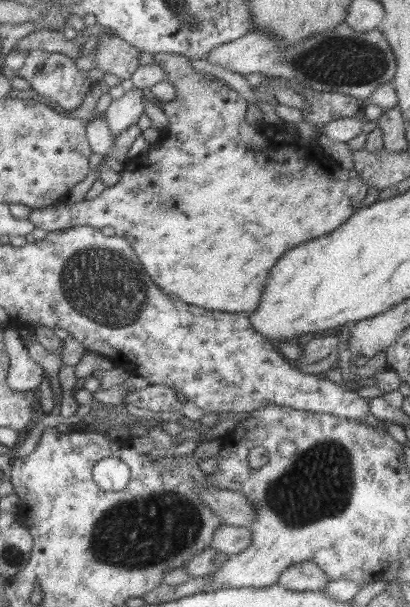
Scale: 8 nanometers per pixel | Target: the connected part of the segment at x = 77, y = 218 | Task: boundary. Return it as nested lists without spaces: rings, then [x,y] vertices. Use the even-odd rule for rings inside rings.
[[[158,53],[154,55],[154,64],[160,66],[166,71],[166,80],[176,88],[176,99],[170,102],[164,102],[161,109],[169,117],[170,129],[161,132],[161,139],[157,141],[158,147],[142,153],[137,158],[130,158],[126,169],[120,173],[121,178],[118,183],[106,189],[96,198],[92,200],[83,200],[73,204],[67,204],[64,201],[54,206],[46,206],[40,209],[32,210],[29,220],[35,227],[44,228],[47,232],[63,230],[68,227],[88,226],[93,228],[113,227],[115,234],[124,238],[128,244],[132,246],[135,254],[139,257],[140,263],[144,265],[144,271],[153,279],[153,282],[168,291],[174,293],[178,299],[190,303],[190,305],[198,305],[210,311],[225,311],[228,313],[242,313],[249,315],[257,310],[262,300],[262,293],[266,287],[266,279],[270,269],[276,265],[278,257],[282,257],[288,249],[296,247],[310,241],[314,238],[320,238],[335,229],[338,229],[354,212],[361,207],[361,203],[367,196],[369,185],[360,177],[357,171],[346,169],[339,165],[336,161],[330,159],[322,152],[321,147],[310,143],[310,140],[302,137],[300,132],[288,131],[284,129],[270,129],[270,125],[265,122],[257,122],[254,125],[246,122],[247,102],[240,95],[230,89],[228,85],[218,79],[210,79],[211,75],[200,73],[192,67],[192,61],[184,55],[176,53]],[[284,151],[282,161],[276,159],[277,153]]]

